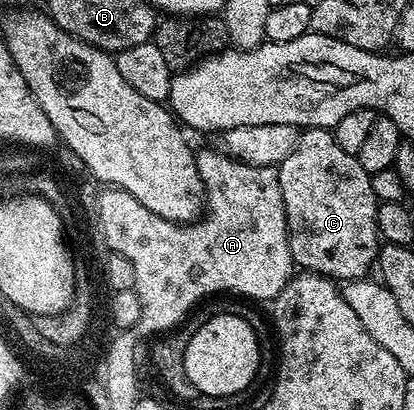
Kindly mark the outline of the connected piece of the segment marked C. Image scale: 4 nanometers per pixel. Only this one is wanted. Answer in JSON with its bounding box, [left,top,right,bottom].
[276,128,379,283]

